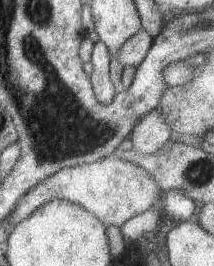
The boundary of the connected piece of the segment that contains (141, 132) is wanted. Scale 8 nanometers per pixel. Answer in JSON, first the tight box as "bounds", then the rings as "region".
{"bounds":[129,109,175,154],"region":[[[159,109],[149,112],[137,123],[129,136],[132,148],[141,154],[157,154],[163,145],[171,138],[175,138],[172,128],[164,119]]]}

